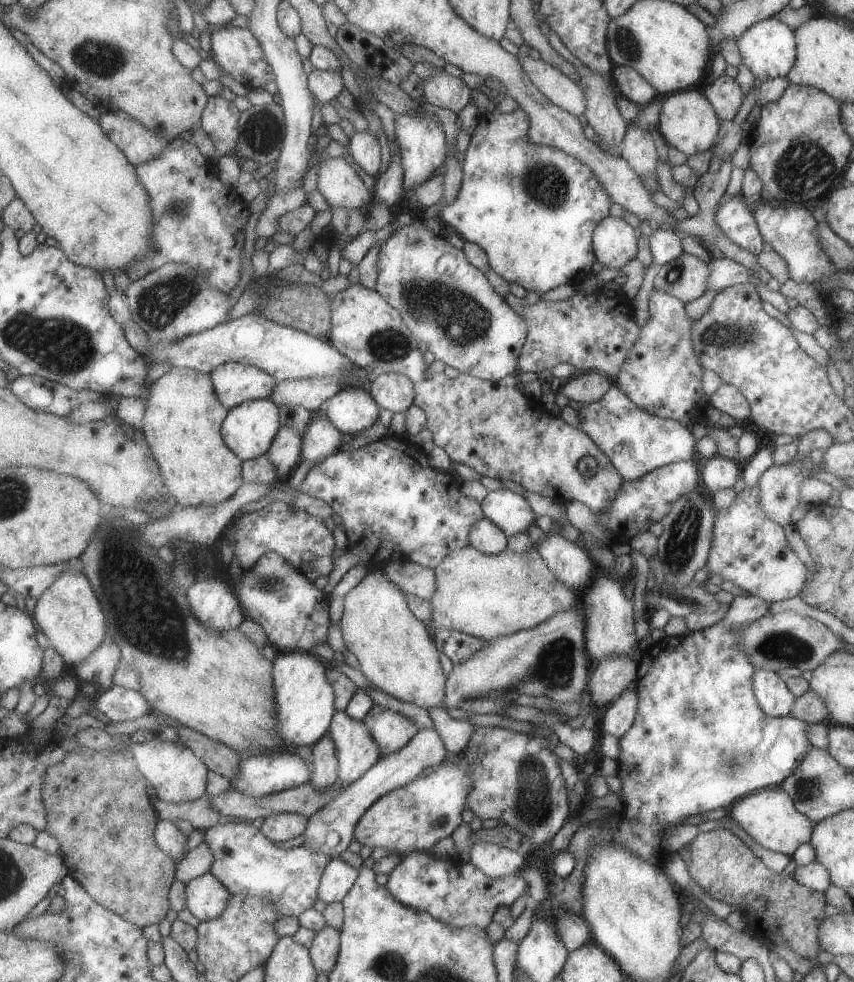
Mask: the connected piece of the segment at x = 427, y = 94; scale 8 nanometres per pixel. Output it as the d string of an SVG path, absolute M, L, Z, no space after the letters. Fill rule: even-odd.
M440 69L422 80L420 96L427 107L446 108L457 115L470 102L471 94L461 78L449 76Z

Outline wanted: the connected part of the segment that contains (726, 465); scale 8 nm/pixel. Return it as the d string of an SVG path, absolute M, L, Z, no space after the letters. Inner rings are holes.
M712 455L711 458L701 460L698 478L705 489L714 494L718 490L731 488L740 478L741 465L733 460Z

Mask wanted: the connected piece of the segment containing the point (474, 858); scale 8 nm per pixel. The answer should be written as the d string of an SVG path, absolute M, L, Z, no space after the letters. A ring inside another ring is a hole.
M472 844L469 850L469 864L481 870L487 878L501 878L509 874L519 874L523 870L526 856L507 850L495 844Z

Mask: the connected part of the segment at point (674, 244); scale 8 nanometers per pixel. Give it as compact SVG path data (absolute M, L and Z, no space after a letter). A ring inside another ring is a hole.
M650 226L651 234L646 237L647 246L651 254L652 262L657 265L663 265L674 260L683 253L680 237L671 230L661 230Z

